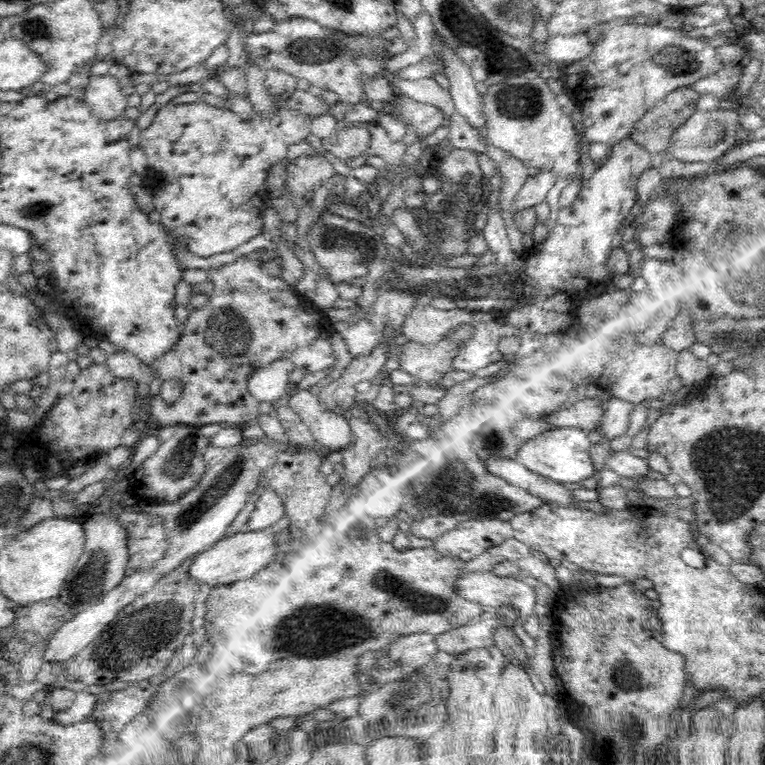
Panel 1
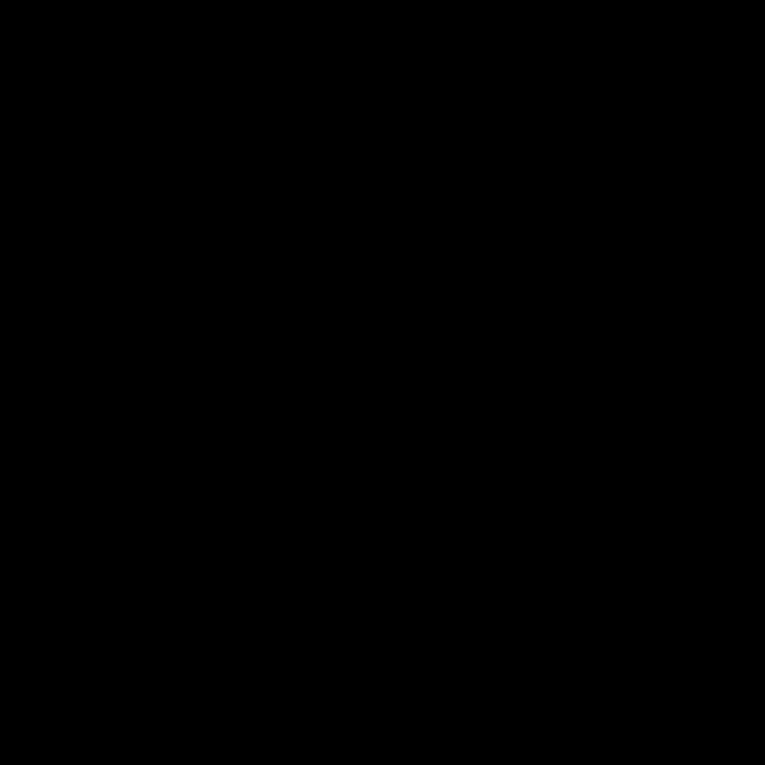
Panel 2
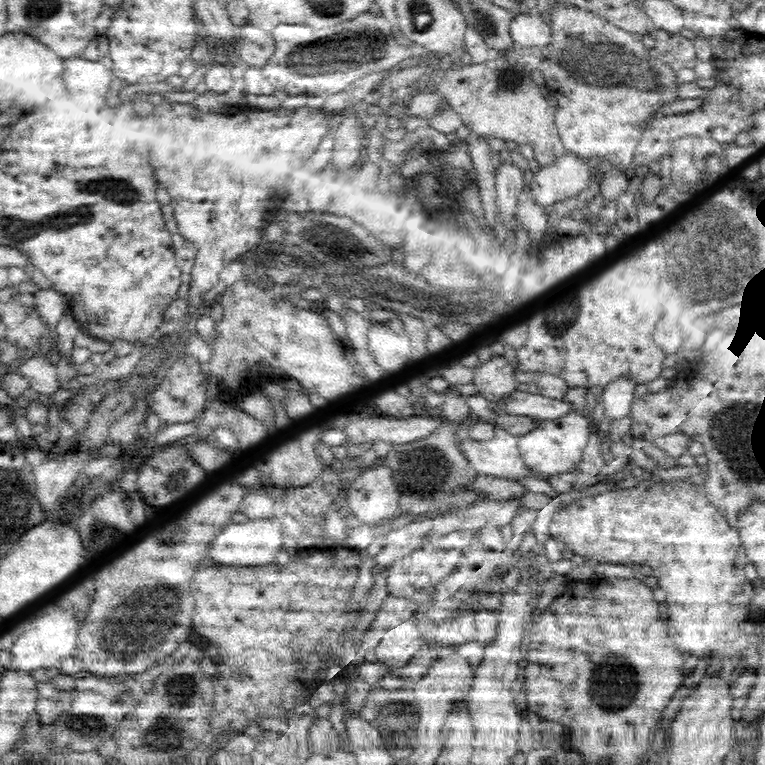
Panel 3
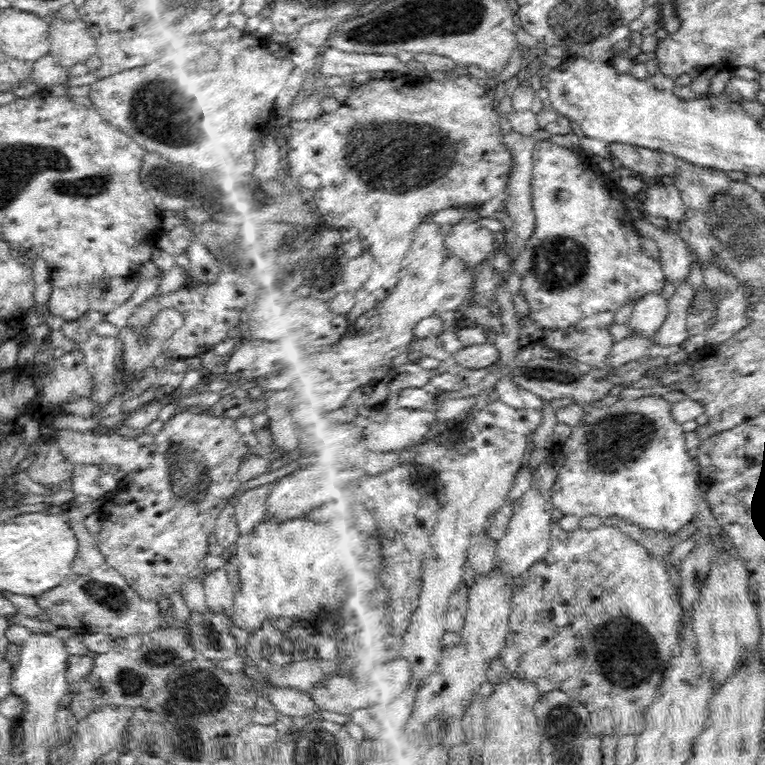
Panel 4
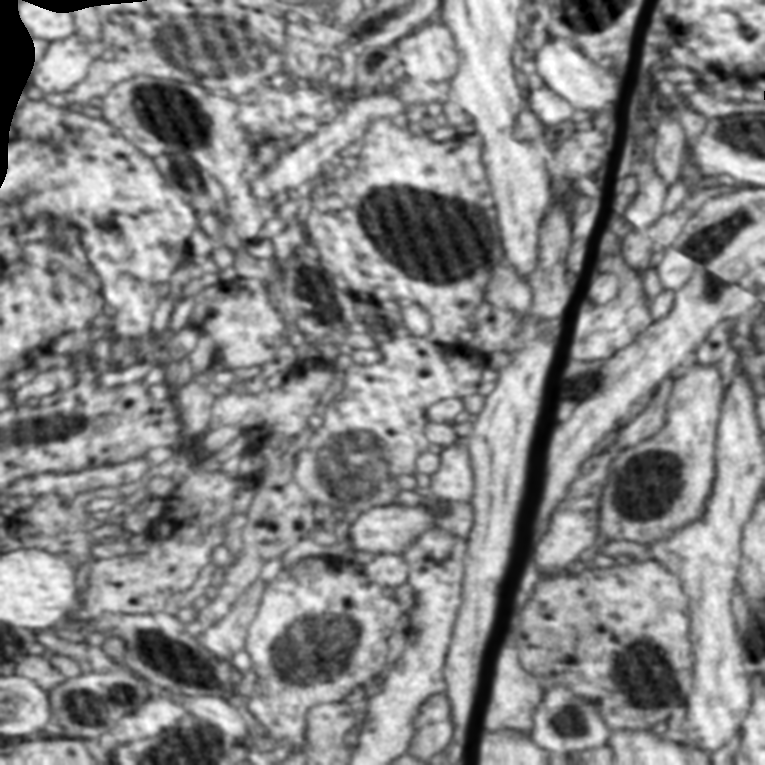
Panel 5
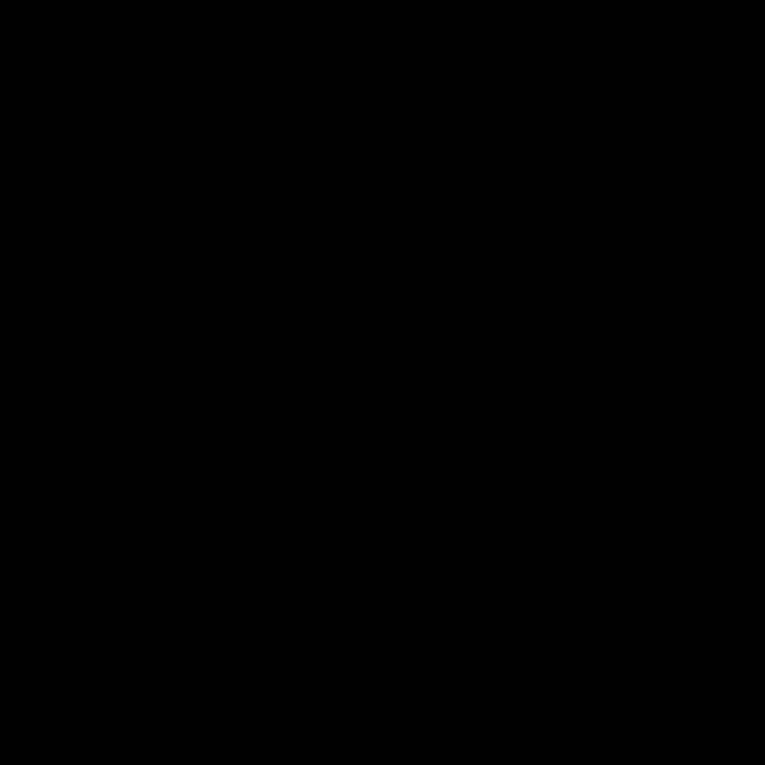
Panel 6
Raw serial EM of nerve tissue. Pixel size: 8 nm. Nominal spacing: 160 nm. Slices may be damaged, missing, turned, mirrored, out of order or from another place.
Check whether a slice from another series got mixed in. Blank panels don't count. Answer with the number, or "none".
none

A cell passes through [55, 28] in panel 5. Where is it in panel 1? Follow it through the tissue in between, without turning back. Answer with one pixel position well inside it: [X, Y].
[10, 67]

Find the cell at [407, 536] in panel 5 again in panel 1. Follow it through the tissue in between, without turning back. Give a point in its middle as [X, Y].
[233, 558]

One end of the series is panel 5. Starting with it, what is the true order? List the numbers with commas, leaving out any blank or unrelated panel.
5, 4, 3, 1

